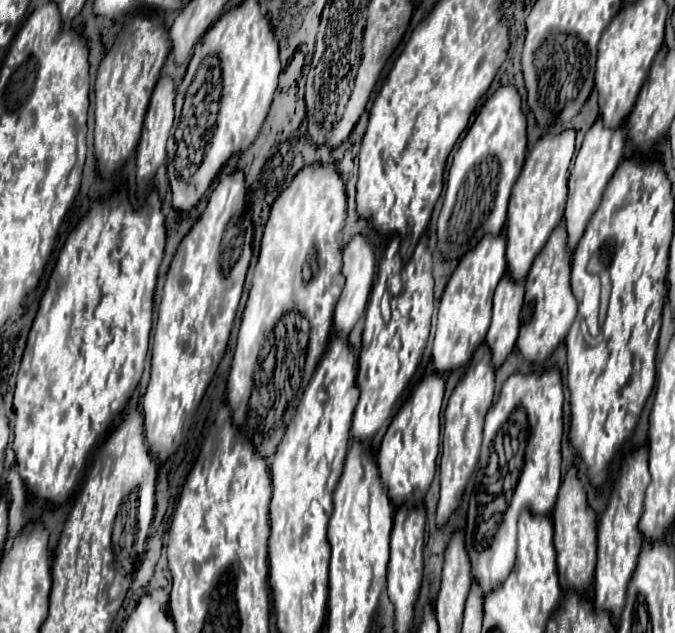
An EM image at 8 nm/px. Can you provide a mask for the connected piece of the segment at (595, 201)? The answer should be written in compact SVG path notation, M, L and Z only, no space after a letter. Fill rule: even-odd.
M600 118L586 132L582 148L574 162L574 170L570 172L570 180L568 180L568 204L566 204L564 224L568 230L568 248L570 250L574 250L578 246L588 220L600 206L604 188L610 182L610 178L614 176L614 172L622 160L622 150L624 150L624 132L622 130L606 130Z

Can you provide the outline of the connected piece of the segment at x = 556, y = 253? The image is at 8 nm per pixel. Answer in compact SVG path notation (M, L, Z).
M560 224L542 252L536 256L526 278L526 302L522 306L522 328L518 336L518 350L528 362L544 362L552 356L556 346L566 338L578 312L576 298L570 290L570 254L566 250L566 230Z

